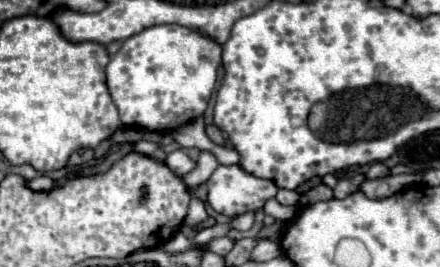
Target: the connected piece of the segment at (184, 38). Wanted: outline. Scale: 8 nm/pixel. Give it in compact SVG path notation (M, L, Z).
M162 24L146 28L136 36L130 36L128 40L124 40L120 52L114 58L110 58L110 64L106 68L108 88L114 104L118 106L120 122L124 126L136 126L154 132L172 132L182 124L202 116L204 110L208 108L212 90L216 86L220 64L222 64L222 46L212 38L202 36L200 32L184 26Z

